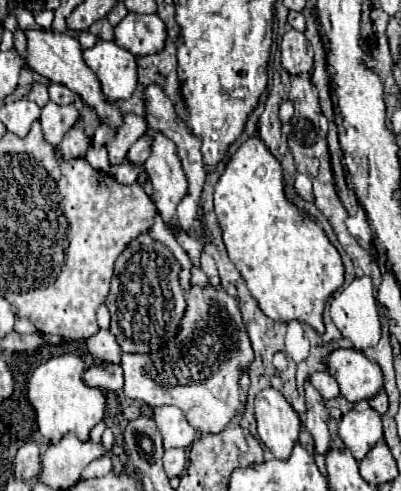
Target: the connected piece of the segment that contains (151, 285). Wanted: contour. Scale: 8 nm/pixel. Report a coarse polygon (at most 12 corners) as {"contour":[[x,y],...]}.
{"contour":[[120,253],[106,307],[124,353],[150,353],[186,309],[174,255]]}

